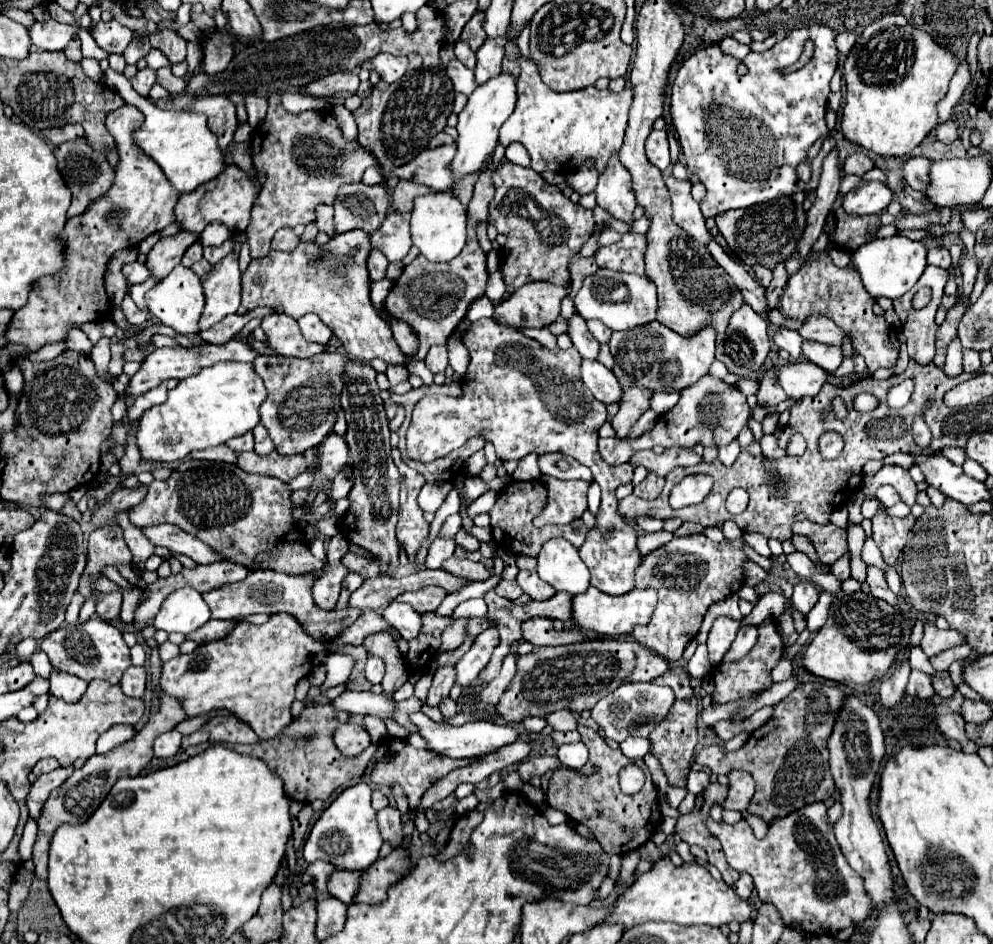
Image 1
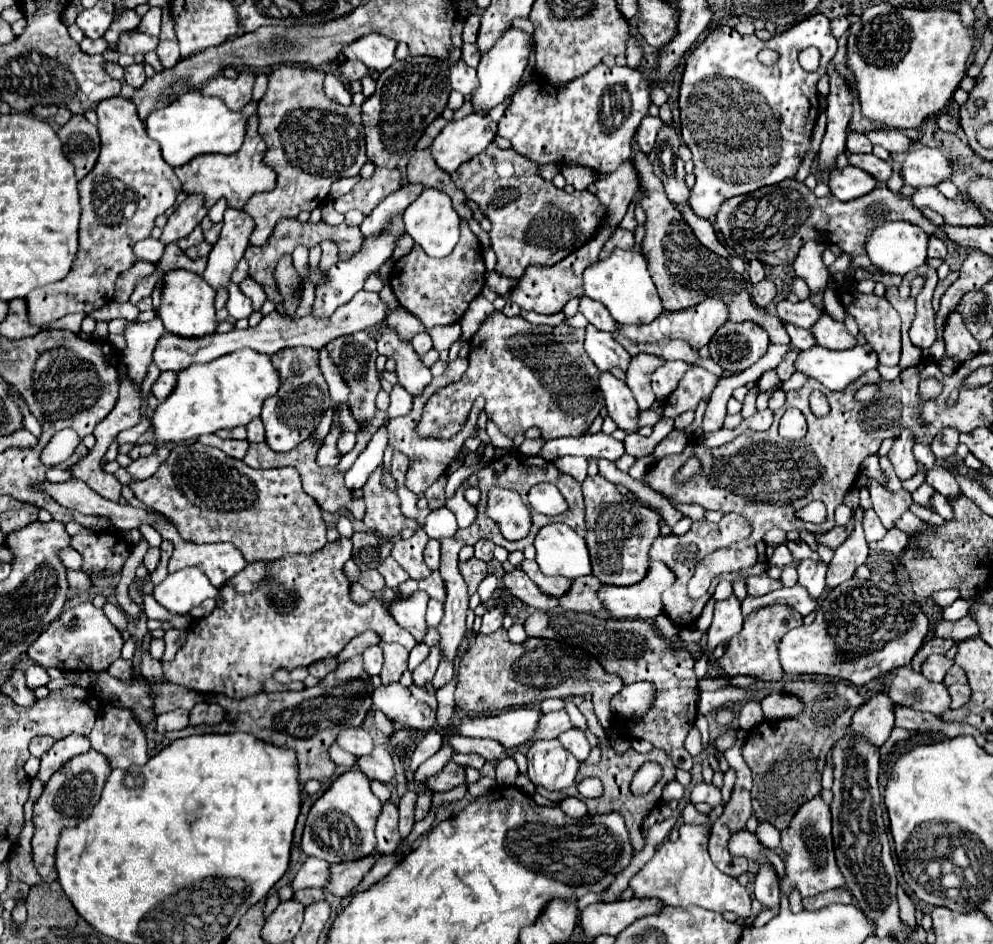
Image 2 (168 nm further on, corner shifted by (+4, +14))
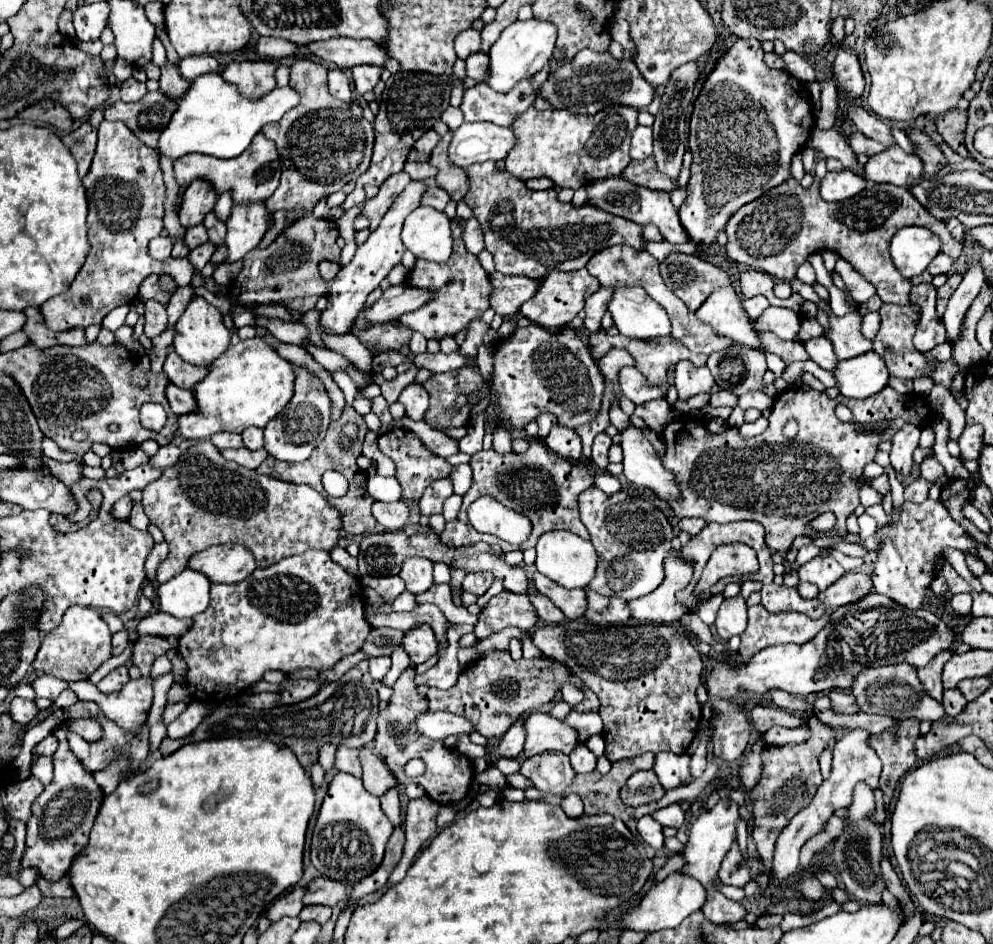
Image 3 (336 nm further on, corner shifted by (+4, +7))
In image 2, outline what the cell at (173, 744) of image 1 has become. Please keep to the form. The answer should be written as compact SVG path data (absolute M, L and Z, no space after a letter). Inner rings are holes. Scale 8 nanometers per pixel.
M187 710L165 712L165 714L159 714L155 718L155 722L157 722L157 732L159 734L171 732L171 730L183 730L183 728L189 726L189 712Z

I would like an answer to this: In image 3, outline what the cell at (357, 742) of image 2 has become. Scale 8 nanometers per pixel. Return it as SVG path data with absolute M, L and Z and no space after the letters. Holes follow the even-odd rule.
M361 747L359 749L359 759L363 765L363 785L369 793L381 797L387 789L391 789L395 785L395 779L391 777L387 765L369 749L369 747Z

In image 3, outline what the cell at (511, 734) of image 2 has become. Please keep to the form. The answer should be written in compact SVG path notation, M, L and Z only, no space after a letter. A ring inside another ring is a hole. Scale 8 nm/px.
M531 713L523 719L527 739L523 745L525 757L543 751L561 751L569 755L577 745L577 733L569 725L551 717L549 713Z

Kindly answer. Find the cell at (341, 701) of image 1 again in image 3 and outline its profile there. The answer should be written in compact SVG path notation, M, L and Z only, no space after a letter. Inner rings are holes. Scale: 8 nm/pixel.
M425 711L423 715L419 715L419 719L415 719L415 725L419 729L419 735L429 737L429 739L445 739L449 735L457 735L457 733L471 733L475 731L475 727L459 715L453 713L443 713L443 711Z

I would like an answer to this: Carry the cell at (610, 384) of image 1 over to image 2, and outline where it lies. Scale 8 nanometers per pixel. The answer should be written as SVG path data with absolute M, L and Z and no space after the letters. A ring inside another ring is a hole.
M601 372L599 382L611 420L627 434L635 434L639 430L639 406L629 386L609 372Z

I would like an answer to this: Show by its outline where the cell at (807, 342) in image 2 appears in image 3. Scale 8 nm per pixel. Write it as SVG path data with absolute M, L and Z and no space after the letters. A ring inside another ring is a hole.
M817 337L817 339L807 339L805 343L805 351L809 353L809 357L823 369L831 371L835 369L837 365L837 357L833 353L833 347L831 347L831 341L825 339L825 337Z

